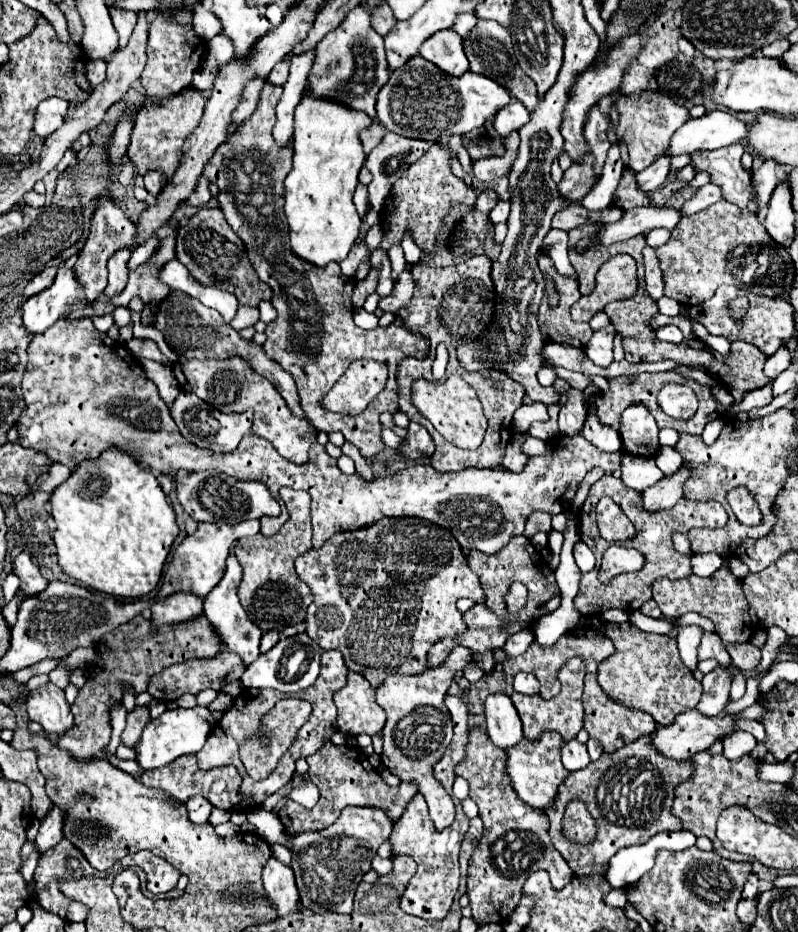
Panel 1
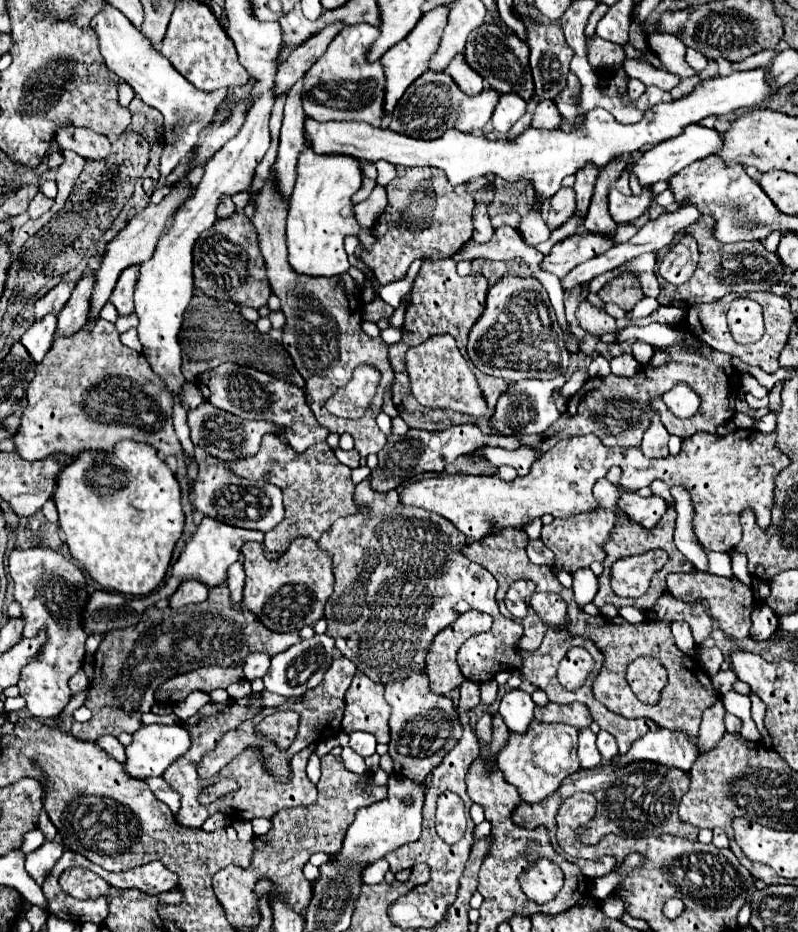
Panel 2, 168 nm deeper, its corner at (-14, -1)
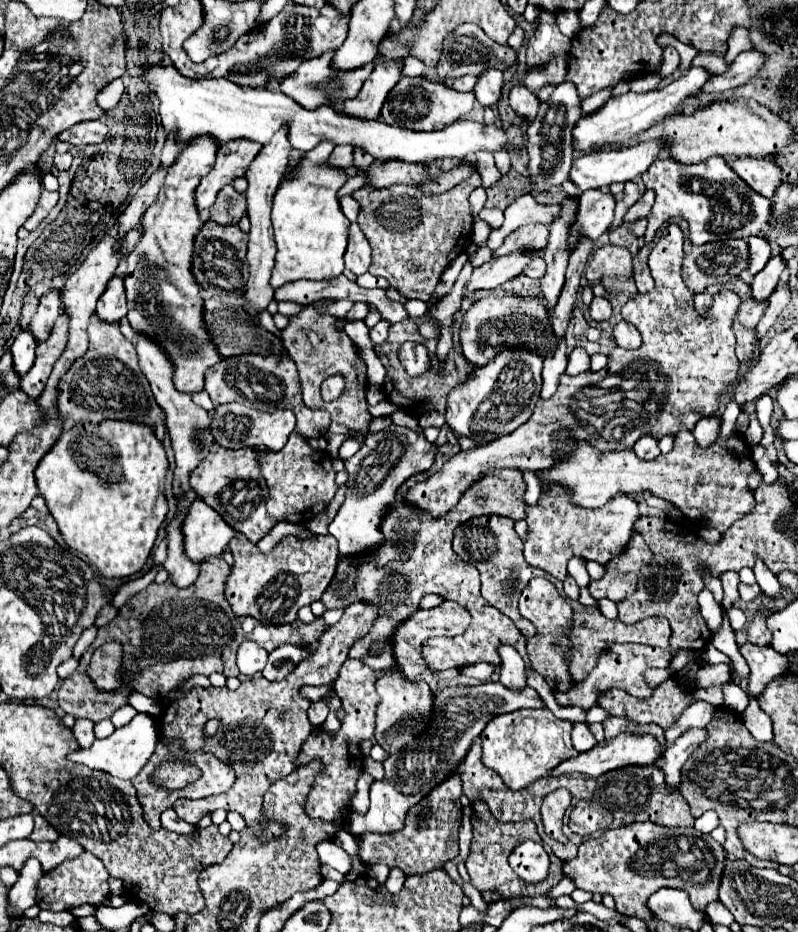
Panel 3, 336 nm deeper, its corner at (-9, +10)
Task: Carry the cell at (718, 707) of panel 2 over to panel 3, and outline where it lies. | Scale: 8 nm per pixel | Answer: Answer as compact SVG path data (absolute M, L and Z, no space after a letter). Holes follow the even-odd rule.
M691 728L687 734L683 734L675 742L667 744L665 754L661 756L661 760L655 766L663 770L665 786L669 790L673 790L673 788L677 790L679 788L681 766L685 764L689 754L693 754L697 750L697 744L701 744L701 740L705 740L705 728Z

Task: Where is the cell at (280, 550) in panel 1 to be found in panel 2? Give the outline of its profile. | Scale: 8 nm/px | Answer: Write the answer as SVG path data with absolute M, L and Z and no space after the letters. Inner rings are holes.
M296 537L286 553L278 559L268 559L264 555L264 545L248 541L242 547L244 569L246 569L246 587L244 587L244 605L270 629L278 633L298 631L306 625L314 625L324 617L324 603L328 601L334 585L330 555L322 553L314 539Z

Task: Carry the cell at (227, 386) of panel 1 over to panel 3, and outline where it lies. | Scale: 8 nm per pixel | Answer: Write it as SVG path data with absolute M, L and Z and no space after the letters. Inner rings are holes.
M283 352L273 356L257 356L257 354L243 354L243 356L231 356L223 358L217 366L209 368L205 376L205 390L217 404L227 402L241 402L249 408L261 410L261 412L275 412L281 408L287 408L297 418L297 434L305 438L319 438L325 436L331 424L327 410L313 410L307 408L301 398L301 384L299 374L295 368L295 362Z

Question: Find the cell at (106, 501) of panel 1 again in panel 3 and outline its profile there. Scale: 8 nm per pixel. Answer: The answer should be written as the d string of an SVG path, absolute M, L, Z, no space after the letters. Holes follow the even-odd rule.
M81 420L69 432L63 432L55 446L41 458L35 480L67 546L85 554L105 578L125 578L145 566L157 540L157 530L165 520L167 500L163 484L167 470L165 448L149 426L125 420L103 420L99 424Z

